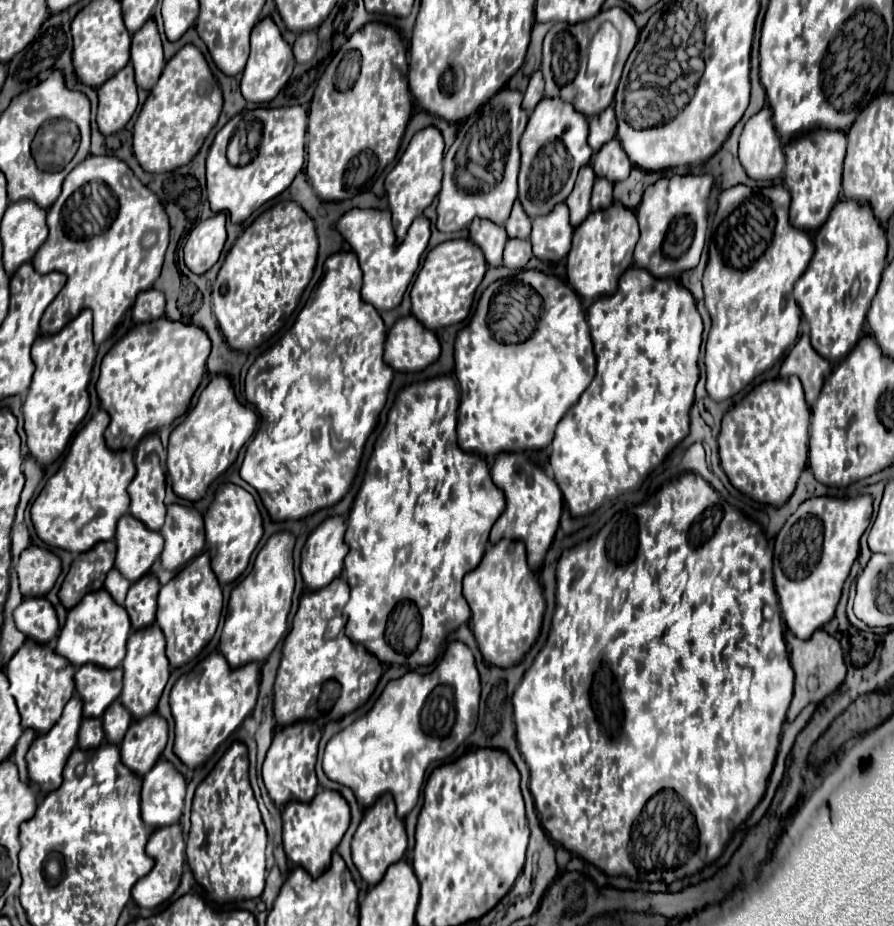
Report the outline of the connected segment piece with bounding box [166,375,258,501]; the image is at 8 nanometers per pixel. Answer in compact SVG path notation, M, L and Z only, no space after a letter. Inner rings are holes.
M214 375L200 393L194 409L190 409L186 419L170 433L166 467L174 493L188 501L202 499L208 485L236 461L240 447L256 431L256 423L256 413L236 401L230 381L224 375Z

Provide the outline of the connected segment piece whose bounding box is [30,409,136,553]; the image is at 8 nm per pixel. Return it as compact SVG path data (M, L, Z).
M100 409L76 433L58 473L48 479L30 507L38 537L50 547L60 547L72 553L88 551L100 541L114 539L118 519L128 513L130 497L126 489L136 473L134 455L130 451L112 451L106 445L104 431L108 423L108 413Z

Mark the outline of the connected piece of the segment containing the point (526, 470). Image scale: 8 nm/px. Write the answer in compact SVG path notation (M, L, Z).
M498 453L492 465L492 479L496 487L500 487L506 495L506 509L492 527L490 543L500 541L502 537L524 541L528 551L528 565L532 571L538 571L558 529L562 513L562 493L556 481L550 479L538 465L530 463L528 457L524 457L522 453Z

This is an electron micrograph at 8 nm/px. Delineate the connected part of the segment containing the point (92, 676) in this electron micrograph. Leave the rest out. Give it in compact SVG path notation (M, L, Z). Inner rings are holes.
M86 663L76 671L74 681L84 703L84 717L100 717L122 691L122 667L104 669Z

